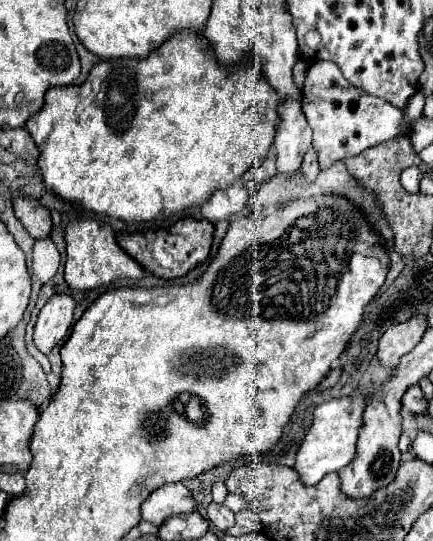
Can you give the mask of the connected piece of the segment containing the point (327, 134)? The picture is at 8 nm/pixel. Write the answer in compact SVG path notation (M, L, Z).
M332 62L310 64L302 90L302 108L314 130L314 148L320 168L328 168L338 160L358 156L366 148L400 136L402 112L388 102L364 94L360 88L346 82L340 68Z

